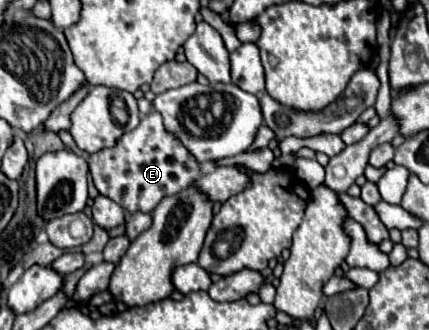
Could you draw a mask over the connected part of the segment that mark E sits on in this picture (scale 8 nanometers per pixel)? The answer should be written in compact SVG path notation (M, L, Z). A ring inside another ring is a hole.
M157 111L147 113L133 131L123 133L117 145L93 153L87 163L97 191L129 213L151 213L163 197L177 195L201 177L197 159L163 127L163 117Z

